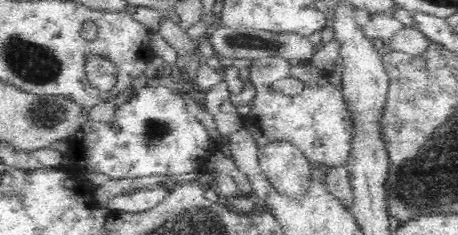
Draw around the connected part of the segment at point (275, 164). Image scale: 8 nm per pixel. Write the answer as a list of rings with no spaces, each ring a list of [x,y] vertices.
[[[273,140],[258,146],[259,167],[267,180],[283,194],[298,196],[311,179],[313,165],[298,147],[285,140]]]

